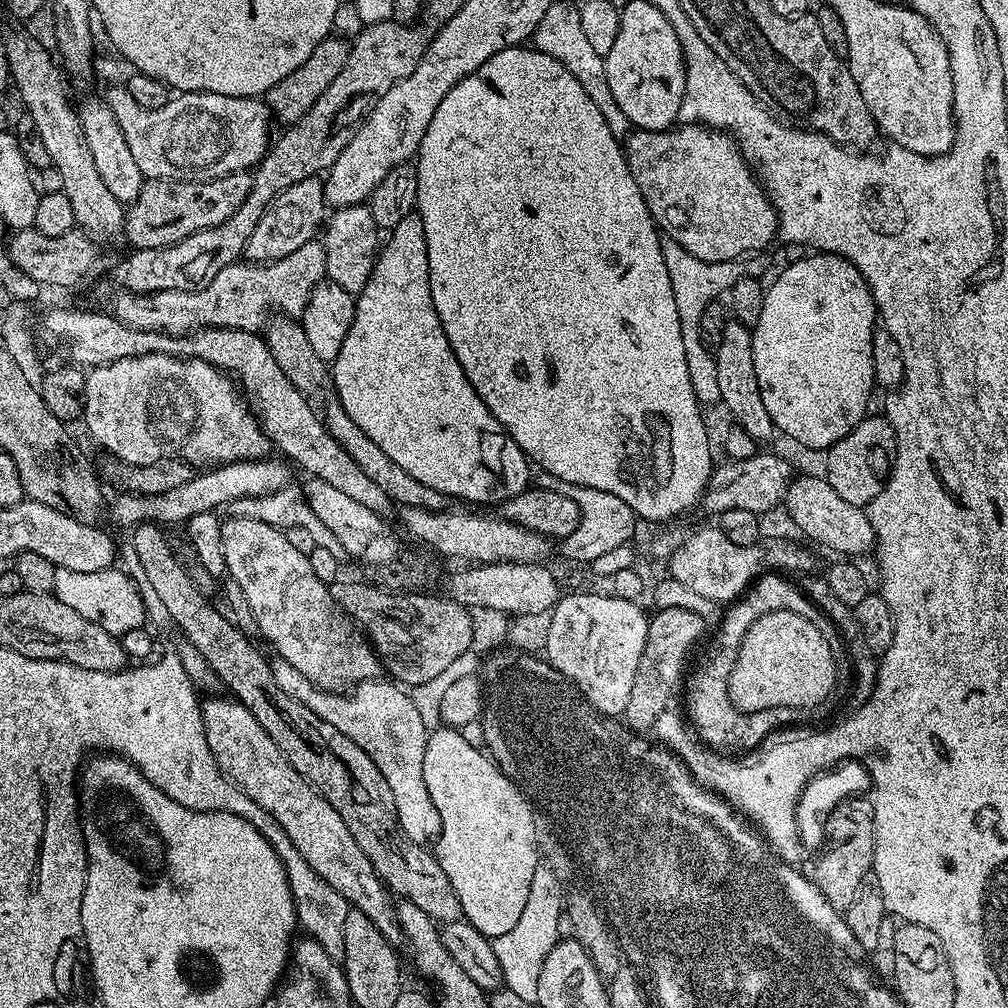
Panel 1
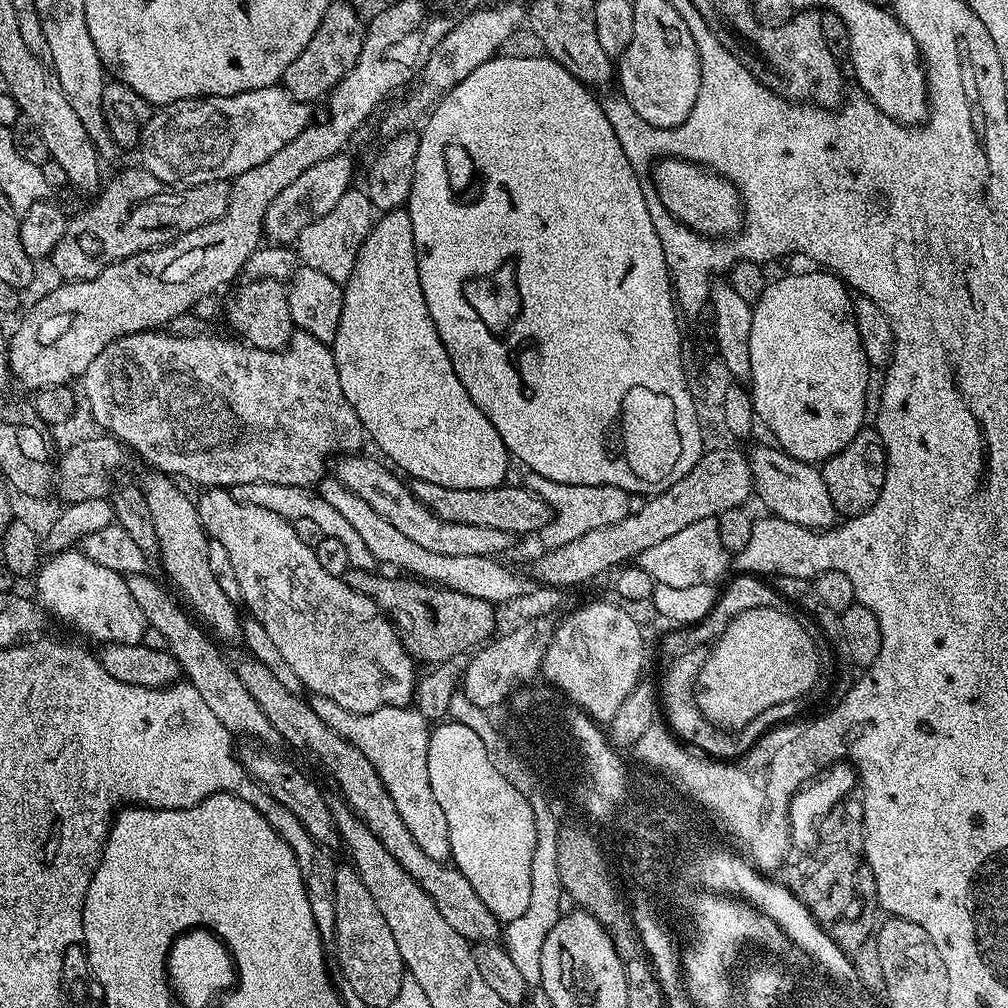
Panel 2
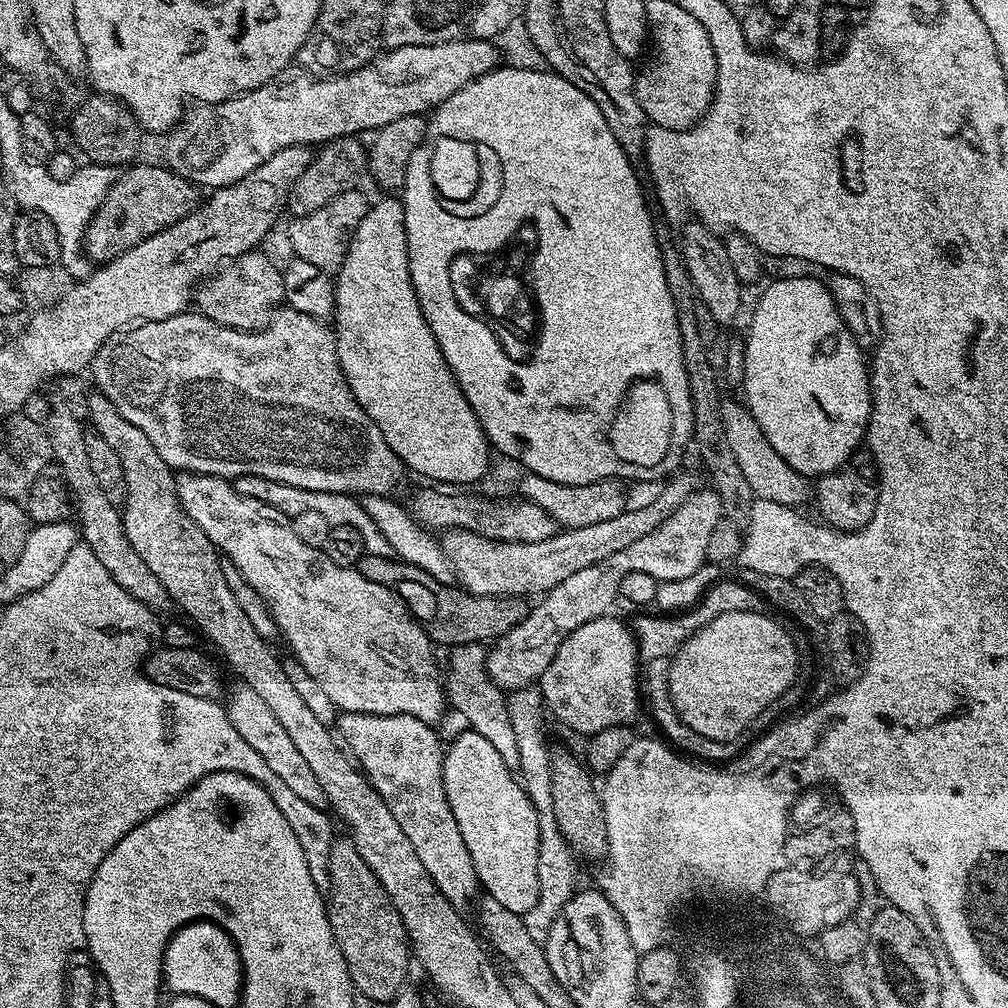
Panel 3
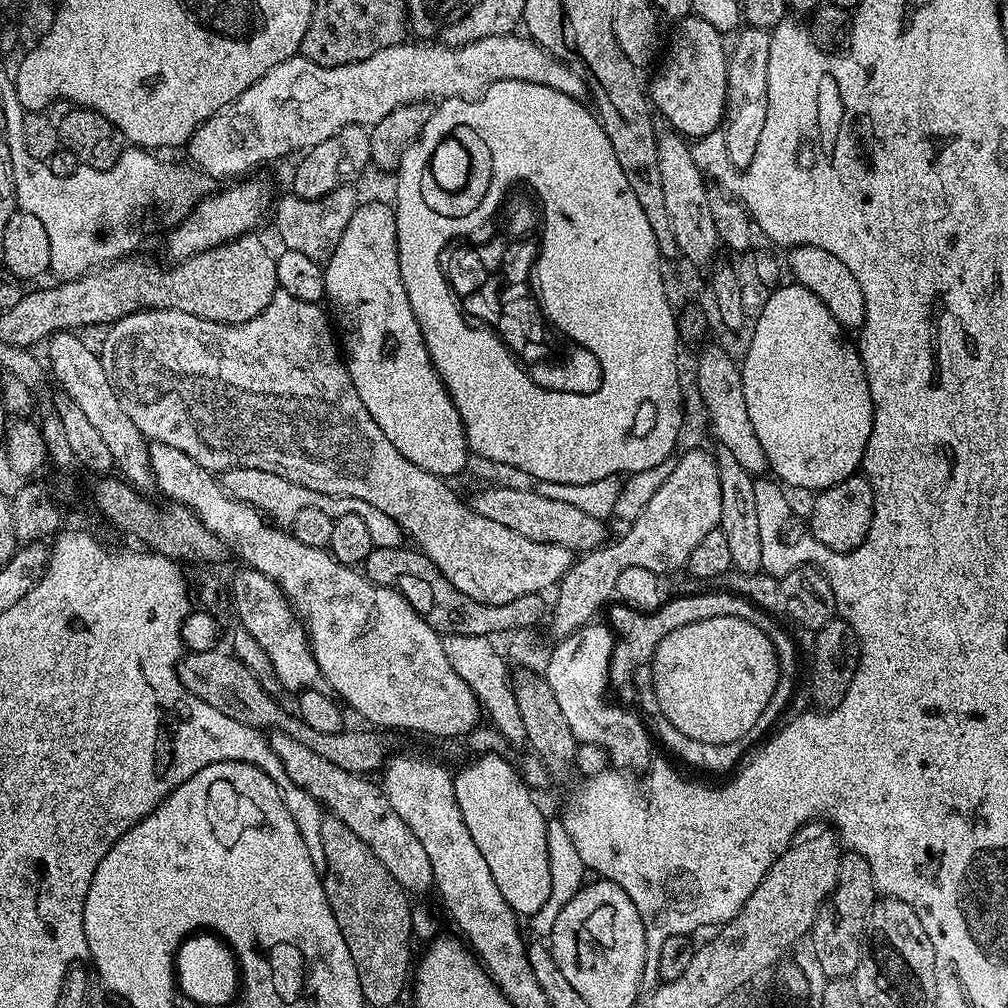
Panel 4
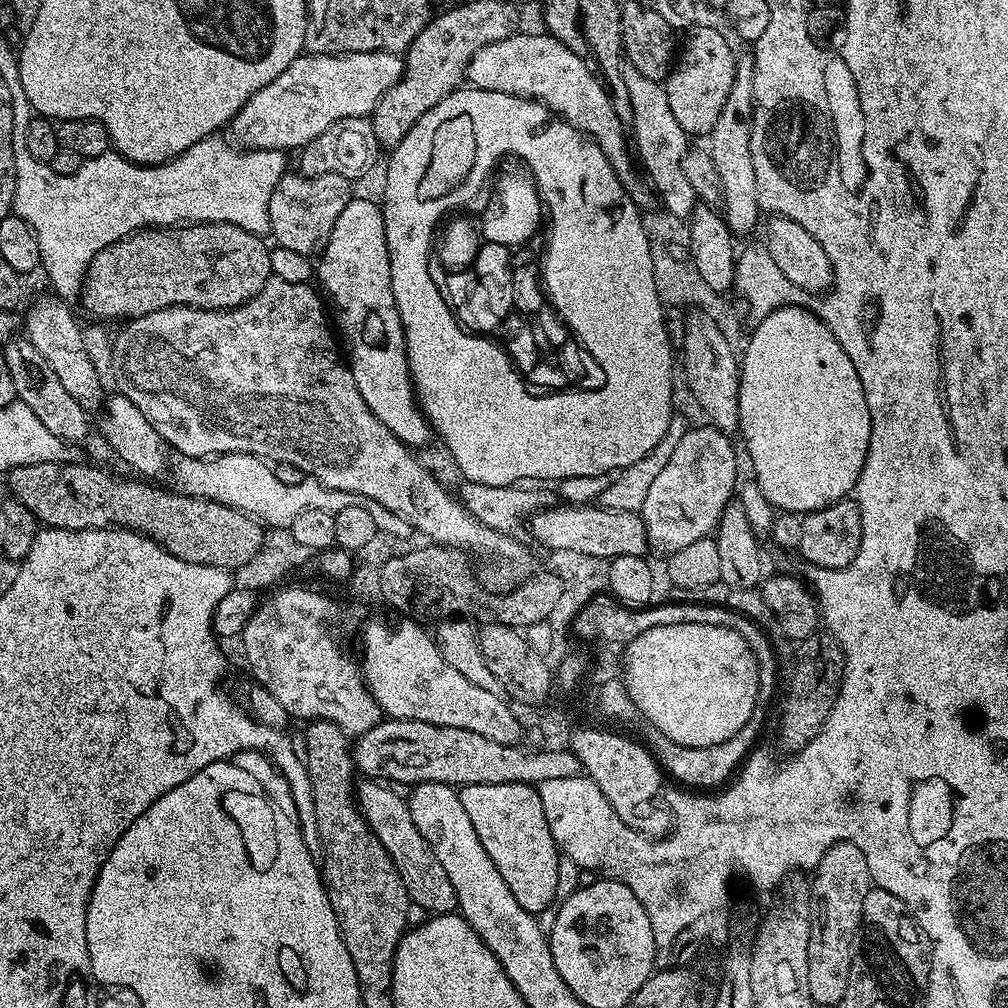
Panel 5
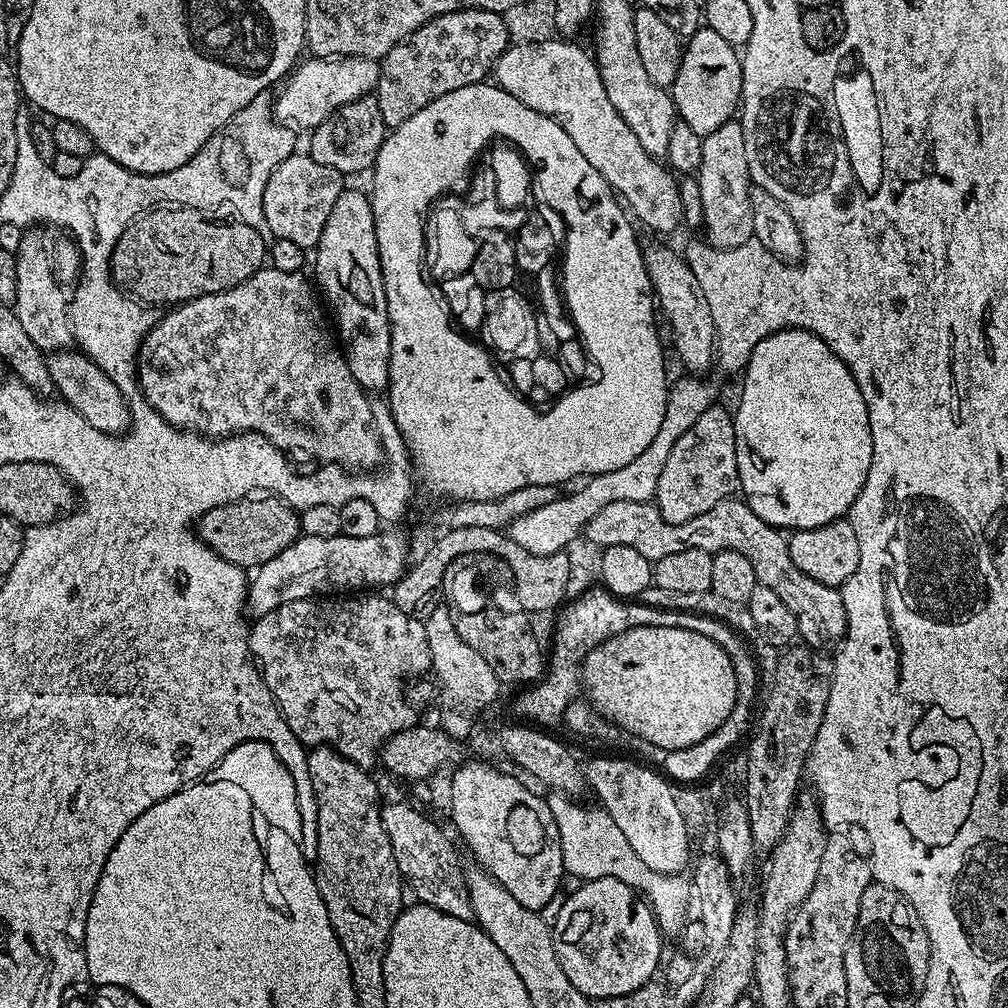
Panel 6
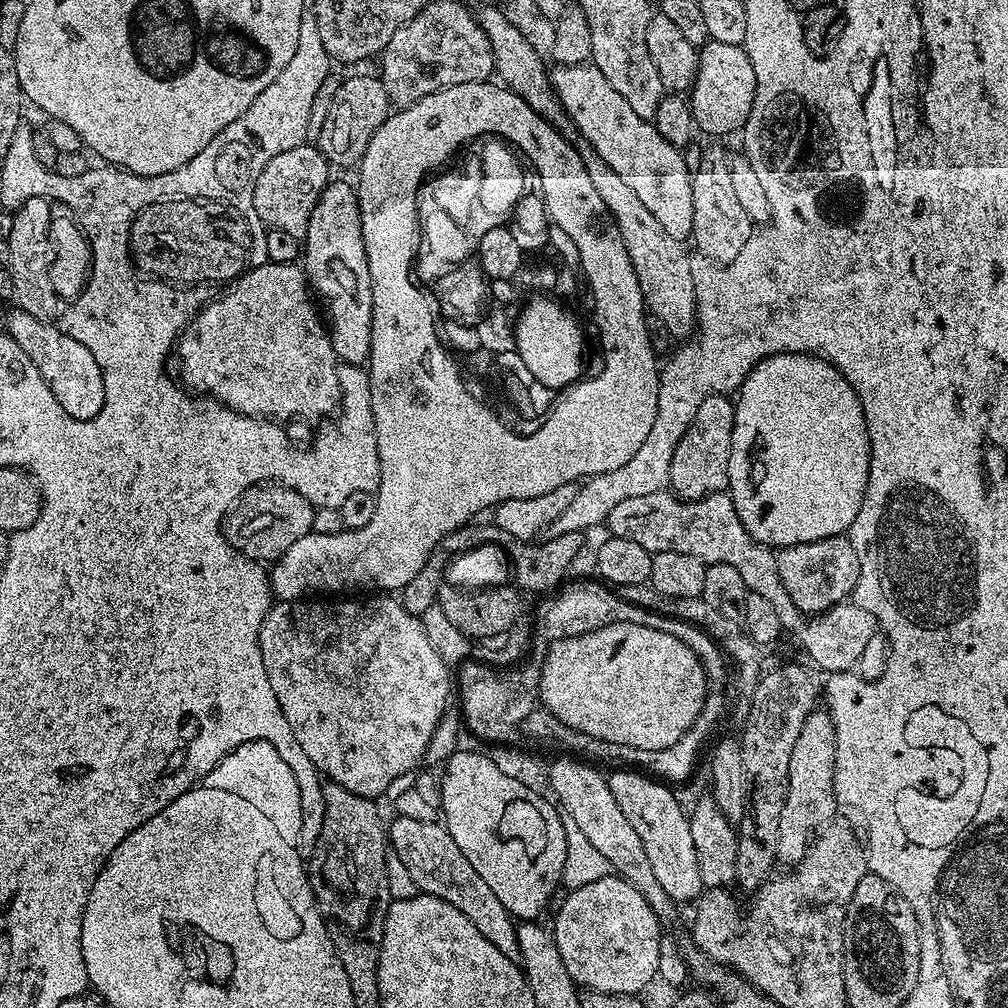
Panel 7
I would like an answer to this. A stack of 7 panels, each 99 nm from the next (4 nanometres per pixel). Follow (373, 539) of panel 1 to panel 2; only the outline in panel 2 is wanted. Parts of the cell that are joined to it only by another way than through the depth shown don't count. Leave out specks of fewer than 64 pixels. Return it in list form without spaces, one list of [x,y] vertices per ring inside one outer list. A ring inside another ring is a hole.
[[[325,475],[318,485],[318,491],[322,498],[326,498],[326,502],[330,502],[330,506],[334,506],[334,510],[338,510],[338,514],[346,518],[346,522],[350,522],[350,526],[354,526],[354,530],[358,530],[358,534],[362,534],[366,546],[370,549],[370,554],[374,554],[376,561],[381,565],[389,564],[392,567],[389,569],[399,570],[409,577],[441,588],[449,588],[458,594],[470,594],[470,598],[482,598],[494,606],[501,606],[500,604],[506,603],[507,600],[516,602],[520,595],[526,594],[534,587],[531,579],[523,580],[510,569],[503,568],[499,564],[501,561],[491,556],[437,554],[434,551],[425,550],[423,546],[417,546],[411,538],[406,538],[406,534],[390,526],[390,522],[386,522],[386,518],[382,518],[378,510],[374,510],[367,502],[362,502],[358,494],[342,486],[342,482],[336,479],[335,475]]]

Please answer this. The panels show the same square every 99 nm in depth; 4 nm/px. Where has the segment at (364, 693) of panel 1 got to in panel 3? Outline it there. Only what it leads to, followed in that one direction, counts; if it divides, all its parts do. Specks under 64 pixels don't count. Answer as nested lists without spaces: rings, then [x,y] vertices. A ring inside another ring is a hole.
[[[340,712],[338,716],[339,735],[344,735],[343,743],[353,761],[364,773],[372,789],[386,802],[390,814],[394,814],[394,822],[402,826],[402,834],[410,838],[410,846],[414,846],[414,854],[426,866],[426,874],[434,878],[434,886],[442,890],[444,897],[458,909],[467,909],[468,903],[478,896],[478,881],[474,862],[466,844],[462,842],[462,834],[458,834],[458,824],[454,822],[454,814],[448,805],[446,790],[442,782],[442,766],[445,749],[440,748],[440,740],[436,737],[437,729],[433,725],[409,716],[379,716],[378,714],[362,714],[361,712]]]

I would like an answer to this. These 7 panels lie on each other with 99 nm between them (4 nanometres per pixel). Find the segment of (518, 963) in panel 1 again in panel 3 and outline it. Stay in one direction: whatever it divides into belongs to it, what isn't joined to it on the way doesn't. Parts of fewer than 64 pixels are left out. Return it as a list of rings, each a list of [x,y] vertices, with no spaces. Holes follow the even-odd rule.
[[[529,686],[527,688],[513,688],[507,693],[506,703],[508,706],[508,717],[510,726],[516,735],[518,742],[518,779],[524,786],[524,792],[531,801],[536,801],[536,807],[540,808],[540,824],[543,828],[541,836],[541,858],[540,858],[540,876],[539,876],[539,904],[530,909],[524,918],[524,925],[530,938],[534,942],[544,943],[544,939],[550,934],[550,926],[560,917],[565,905],[572,895],[568,889],[577,891],[578,882],[576,873],[578,867],[571,863],[567,848],[564,848],[563,841],[556,832],[556,822],[552,815],[552,804],[549,800],[549,790],[551,772],[547,768],[547,756],[545,755],[545,743],[541,733],[546,728],[546,722],[540,717],[540,711],[545,711],[544,694],[539,687]]]

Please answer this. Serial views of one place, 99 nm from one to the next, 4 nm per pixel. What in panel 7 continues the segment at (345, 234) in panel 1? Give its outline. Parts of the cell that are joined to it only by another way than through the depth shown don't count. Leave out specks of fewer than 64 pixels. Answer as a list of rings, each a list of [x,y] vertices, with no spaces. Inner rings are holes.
[[[305,142],[290,150],[282,150],[258,174],[254,182],[254,198],[251,211],[256,212],[258,219],[268,228],[286,230],[293,238],[303,241],[306,230],[310,226],[310,214],[314,214],[314,206],[322,194],[322,190],[330,183],[330,165],[315,143]]]

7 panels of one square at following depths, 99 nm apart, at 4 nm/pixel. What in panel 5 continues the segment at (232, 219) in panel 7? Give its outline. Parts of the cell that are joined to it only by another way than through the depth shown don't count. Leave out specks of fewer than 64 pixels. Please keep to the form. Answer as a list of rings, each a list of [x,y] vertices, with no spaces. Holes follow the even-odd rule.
[[[212,222],[216,224],[188,224],[183,226],[144,226],[139,230],[129,231],[118,242],[106,246],[93,259],[88,267],[88,275],[82,285],[82,297],[84,296],[84,308],[92,316],[101,316],[104,320],[112,320],[115,316],[123,318],[135,318],[154,314],[158,310],[167,308],[237,308],[242,306],[250,298],[254,298],[266,286],[266,282],[273,277],[270,266],[270,248],[259,240],[255,231],[239,224],[225,224],[223,222]]]

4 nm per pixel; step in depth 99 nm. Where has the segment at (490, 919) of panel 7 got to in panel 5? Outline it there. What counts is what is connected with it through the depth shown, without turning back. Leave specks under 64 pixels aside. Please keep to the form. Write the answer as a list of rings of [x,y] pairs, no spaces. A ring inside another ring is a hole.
[[[364,778],[355,785],[354,795],[370,830],[374,830],[386,854],[390,854],[398,870],[398,878],[402,878],[402,886],[406,886],[409,901],[415,907],[417,904],[418,907],[425,908],[425,913],[428,914],[455,913],[457,906],[454,886],[450,886],[450,878],[446,878],[442,862],[434,858],[434,850],[430,850],[426,838],[422,838],[418,826],[414,826],[414,818],[410,818],[407,799],[395,791],[399,792],[395,787]]]

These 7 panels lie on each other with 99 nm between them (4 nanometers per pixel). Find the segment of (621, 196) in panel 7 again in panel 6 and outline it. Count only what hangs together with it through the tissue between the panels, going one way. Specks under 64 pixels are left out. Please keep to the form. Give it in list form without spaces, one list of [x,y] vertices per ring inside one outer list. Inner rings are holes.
[[[664,242],[654,245],[653,248],[650,248],[650,246],[644,248],[644,265],[646,266],[648,277],[652,283],[652,294],[655,303],[658,305],[659,311],[660,308],[664,311],[664,316],[668,319],[669,326],[672,327],[672,344],[676,347],[676,352],[680,355],[681,362],[692,371],[689,373],[704,374],[704,371],[706,371],[711,364],[713,367],[714,361],[716,360],[716,327],[714,326],[714,318],[710,314],[710,302],[706,302],[706,294],[702,294],[702,286],[698,286],[698,278],[694,278],[694,270],[690,270],[690,266],[684,261],[684,257],[679,251],[670,248],[669,245]]]

